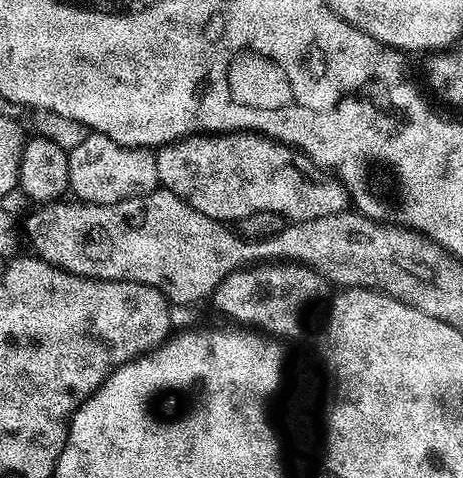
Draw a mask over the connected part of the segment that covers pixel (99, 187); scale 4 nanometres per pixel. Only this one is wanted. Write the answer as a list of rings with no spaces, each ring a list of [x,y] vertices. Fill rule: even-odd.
[[[90,131],[79,146],[75,146],[69,152],[69,192],[78,201],[87,204],[114,204],[130,200],[136,196],[151,194],[159,186],[159,170],[157,169],[156,155],[148,148],[124,148],[119,142],[111,142],[103,134]]]

